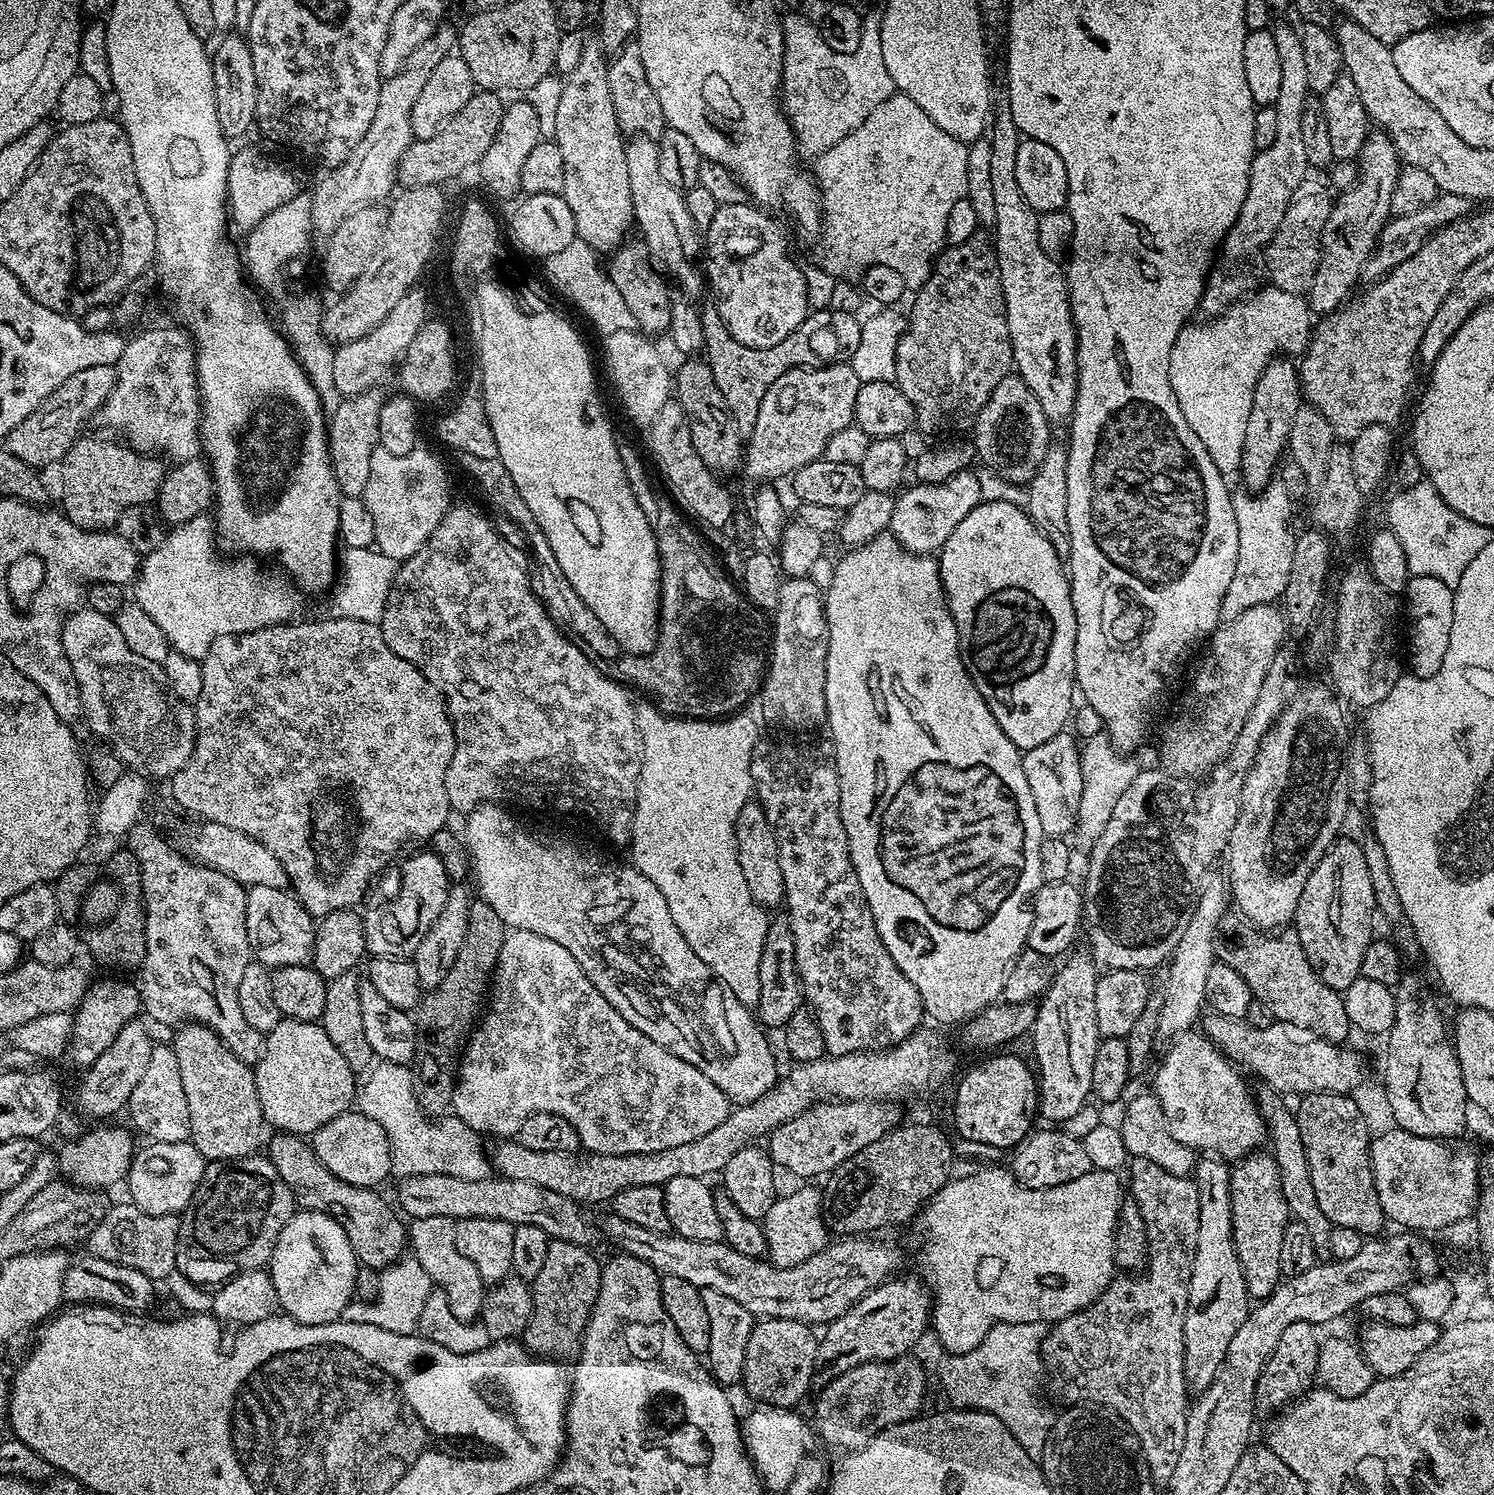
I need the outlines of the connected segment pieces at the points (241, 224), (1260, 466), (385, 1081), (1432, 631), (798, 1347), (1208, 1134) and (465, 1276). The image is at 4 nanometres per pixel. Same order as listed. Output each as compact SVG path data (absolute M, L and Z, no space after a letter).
M244 148L233 155L228 167L228 211L233 229L237 228L241 234L254 231L270 210L278 210L278 206L290 202L297 195L296 176L290 169L275 164L270 157L252 148Z
M1273 358L1265 368L1257 382L1257 388L1253 396L1253 406L1250 407L1250 416L1246 425L1246 438L1242 447L1241 464L1238 471L1239 478L1244 479L1244 484L1249 493L1259 494L1266 485L1273 483L1274 470L1272 467L1281 463L1288 447L1290 438L1290 426L1294 426L1294 414L1302 407L1302 389L1300 387L1300 374L1295 363L1291 364L1288 358Z
M379 1061L370 1071L369 1078L358 1092L356 1104L358 1110L367 1117L372 1117L378 1122L390 1140L392 1172L397 1177L421 1176L422 1174L450 1174L454 1177L456 1174L456 1156L444 1164L444 1144L456 1144L456 1124L464 1124L455 1114L446 1114L441 1117L440 1121L432 1121L427 1117L417 1104L415 1075L409 1065L388 1063Z
M1412 576L1406 590L1402 593L1402 604L1408 607L1408 640L1412 645L1406 648L1406 664L1411 675L1430 678L1438 674L1446 650L1450 650L1450 626L1454 626L1454 588L1453 585L1429 576Z
M765 1320L753 1323L750 1342L746 1342L746 1362L742 1388L761 1405L769 1408L795 1409L796 1403L813 1387L812 1375L816 1372L817 1337L812 1337L813 1329L797 1320Z
M1200 1030L1181 1032L1165 1048L1168 1049L1156 1068L1156 1077L1153 1078L1152 1084L1156 1087L1153 1088L1154 1094L1166 1114L1170 1134L1174 1134L1174 1138L1178 1138L1182 1146L1190 1146L1196 1149L1197 1153L1211 1154L1225 1162L1239 1162L1257 1151L1263 1145L1260 1143L1265 1143L1268 1126L1264 1123L1264 1113L1253 1089L1248 1089L1247 1082L1240 1077L1241 1069L1219 1048L1215 1048Z
M435 1216L434 1218L415 1218L408 1228L408 1241L411 1255L430 1274L433 1285L446 1294L446 1302L450 1302L450 1310L454 1318L475 1321L482 1310L482 1302L486 1286L482 1282L482 1274L474 1267L474 1262L466 1258L458 1250L458 1242L454 1242L456 1221L449 1216Z

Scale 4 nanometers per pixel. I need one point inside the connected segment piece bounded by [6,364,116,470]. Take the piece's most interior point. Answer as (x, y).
(43, 439)

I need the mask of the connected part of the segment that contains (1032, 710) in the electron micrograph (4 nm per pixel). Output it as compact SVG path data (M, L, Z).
M985 500L981 502L977 508L970 510L970 514L966 514L966 518L962 518L962 522L958 522L958 527L954 529L954 534L950 534L950 538L946 538L943 548L941 548L938 553L938 563L940 566L940 577L944 583L944 596L948 599L948 609L954 618L954 626L958 626L960 653L964 659L964 665L970 674L970 678L974 682L974 686L978 686L982 698L986 698L986 706L990 706L990 714L994 714L994 722L998 722L998 726L1002 726L1002 734L1006 734L1006 738L1010 738L1010 742L1014 742L1014 746L1021 750L1027 750L1034 746L1042 746L1042 742L1050 742L1050 738L1054 738L1059 732L1065 731L1066 725L1073 715L1074 703L1072 704L1072 692L1074 696L1074 689L1076 688L1076 611L1072 605L1072 586L1070 577L1066 571L1065 561L1054 550L1052 543L1036 529L1035 522L1028 517L1027 511L1025 511L1021 505L1012 504L1010 501L1006 500Z

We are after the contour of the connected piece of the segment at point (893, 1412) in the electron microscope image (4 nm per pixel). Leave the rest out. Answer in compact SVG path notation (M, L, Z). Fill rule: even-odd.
M907 1355L899 1356L897 1360L859 1364L819 1389L814 1419L819 1439L828 1444L845 1444L845 1449L855 1450L891 1424L913 1419L923 1409L920 1407L928 1392L928 1376L923 1366L912 1359L911 1355Z

